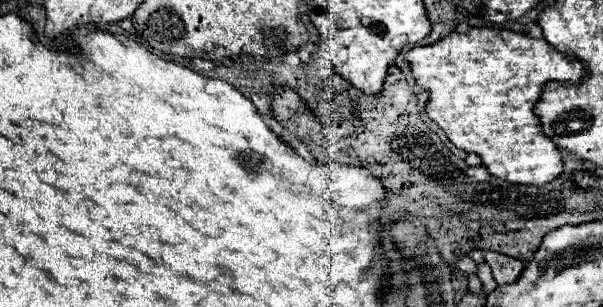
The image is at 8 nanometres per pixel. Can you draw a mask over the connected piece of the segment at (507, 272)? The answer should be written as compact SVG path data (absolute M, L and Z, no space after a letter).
M485 252L485 262L491 266L493 278L497 284L507 284L507 282L517 280L521 270L525 268L523 262L509 258L505 254L499 254L499 252Z

